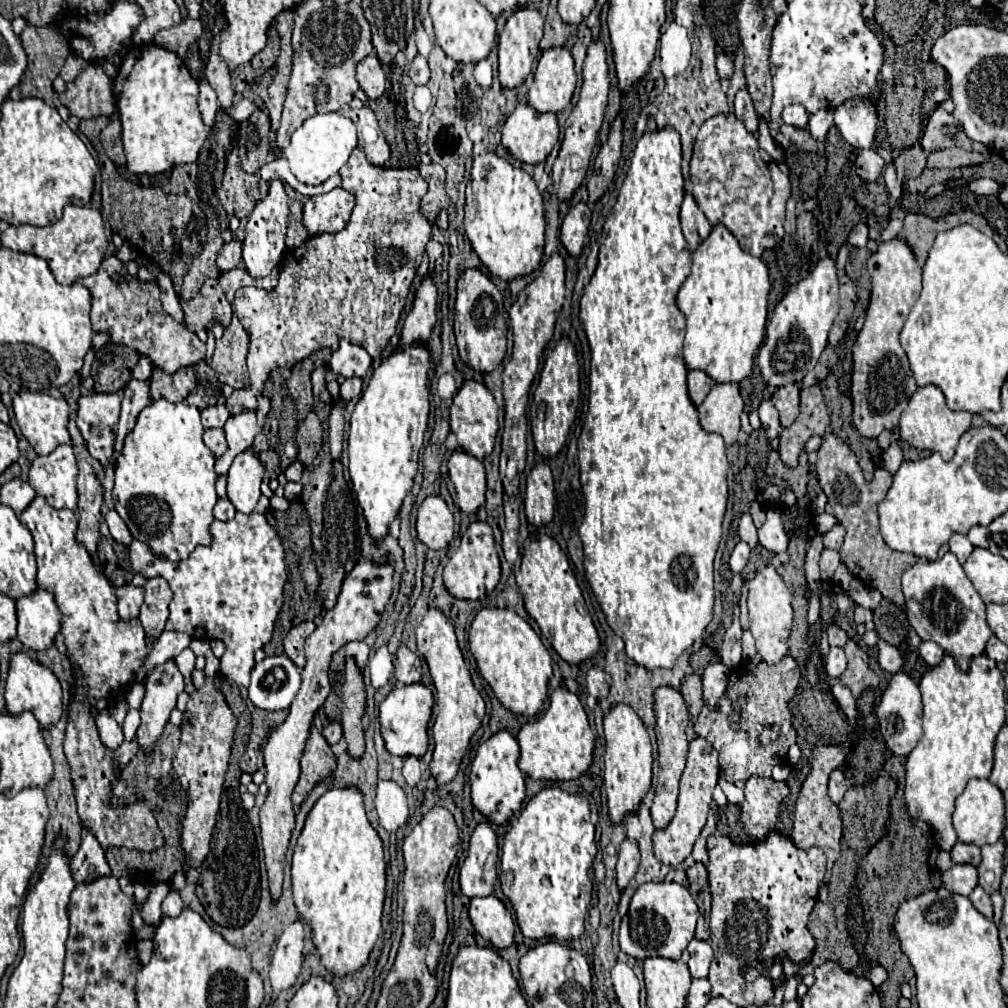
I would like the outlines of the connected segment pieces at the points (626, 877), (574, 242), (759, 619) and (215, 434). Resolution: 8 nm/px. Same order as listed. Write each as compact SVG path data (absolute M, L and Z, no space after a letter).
M626 838L620 846L620 854L618 854L618 864L616 864L616 884L620 888L620 892L626 890L626 886L630 884L630 880L634 878L636 870L638 870L638 846Z
M576 204L566 214L562 226L560 226L560 240L562 246L568 250L570 256L580 256L584 248L584 240L590 226L590 210L586 204Z
M764 566L748 580L748 610L750 610L750 632L756 640L756 650L762 656L762 662L776 664L788 656L788 636L792 628L792 594L786 588L784 580L774 566Z
M216 428L216 430L206 430L204 432L204 444L212 450L212 454L216 458L220 458L226 452L226 438L224 438L224 430Z

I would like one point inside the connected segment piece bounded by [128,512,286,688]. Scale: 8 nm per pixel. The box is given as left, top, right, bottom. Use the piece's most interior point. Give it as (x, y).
(231, 589)

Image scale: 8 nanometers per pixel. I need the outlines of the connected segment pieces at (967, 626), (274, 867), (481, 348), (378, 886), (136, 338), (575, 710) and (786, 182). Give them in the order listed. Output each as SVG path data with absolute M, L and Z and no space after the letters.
M948 552L934 562L916 562L902 574L902 590L906 596L908 622L920 640L934 640L962 670L968 670L968 662L984 652L992 630L986 624L986 604L956 556Z
M362 558L350 574L342 582L342 592L338 594L338 602L332 610L326 612L322 624L306 638L306 666L302 672L302 688L298 690L290 714L286 722L276 728L264 748L264 764L266 764L266 784L268 796L264 806L260 808L260 830L262 830L262 846L266 854L266 870L270 880L270 894L274 900L280 898L282 892L282 870L288 850L288 840L294 828L294 808L290 802L292 790L300 776L300 758L308 740L308 730L312 726L314 714L322 708L326 696L330 694L330 680L328 680L328 666L332 654L350 640L362 642L368 632L372 632L384 612L384 606L392 594L392 576L394 576L394 562L374 562L370 558Z
M466 270L458 280L454 334L460 360L480 374L490 374L506 354L506 318L502 308L502 294L480 270Z
M356 786L330 788L308 812L304 830L294 848L292 860L292 890L298 916L312 928L312 940L324 966L334 976L346 976L362 968L380 936L380 918L386 892L386 862L384 846L378 832L368 822L364 810L364 794Z
M108 256L102 260L98 272L92 276L80 278L90 290L92 296L92 312L90 320L96 332L108 330L110 340L114 344L126 344L134 348L138 354L150 356L156 368L162 368L166 374L174 374L180 366L194 366L204 360L206 344L198 340L194 332L190 332L184 324L178 324L174 318L168 318L160 306L160 290L156 284L148 284L140 280L132 280L126 264L116 256Z
M558 688L550 694L550 708L532 724L520 728L516 736L520 744L520 760L518 766L534 780L560 782L560 780L576 780L592 764L594 752L594 734L588 724L586 712L576 694L566 688Z
M720 114L716 118L710 118L700 126L700 132L694 142L694 152L690 160L690 180L692 180L692 194L706 214L708 222L724 224L740 242L742 250L752 256L762 256L764 250L774 248L784 238L784 210L786 200L790 198L790 178L778 168L776 160L764 152L756 138L744 128L744 122L740 122L736 116Z

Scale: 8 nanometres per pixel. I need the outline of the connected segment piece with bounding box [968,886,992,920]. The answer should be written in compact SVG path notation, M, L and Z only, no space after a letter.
M976 886L974 892L972 892L968 898L970 898L970 902L974 904L974 908L976 908L982 916L986 916L988 920L992 920L992 902L990 902L990 896L988 896L980 886Z

